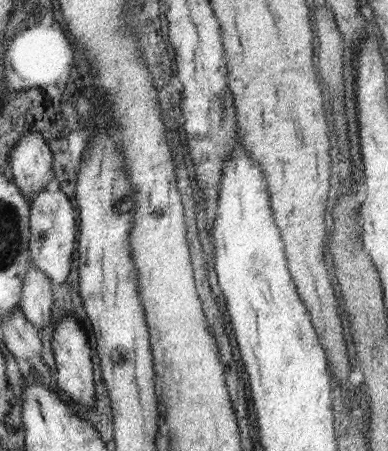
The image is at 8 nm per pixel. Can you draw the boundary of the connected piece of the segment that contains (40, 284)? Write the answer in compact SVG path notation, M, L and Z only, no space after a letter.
M29 267L24 275L19 307L26 320L39 331L50 325L50 320L52 320L50 314L52 314L54 304L53 289L50 279L39 268Z

